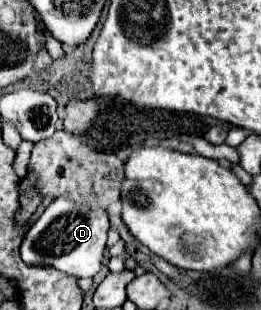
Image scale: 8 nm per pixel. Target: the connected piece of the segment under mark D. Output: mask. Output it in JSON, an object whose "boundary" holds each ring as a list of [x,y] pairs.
{"boundary":[[[55,198],[25,234],[21,244],[21,258],[31,266],[45,264],[77,278],[93,278],[101,270],[107,230],[109,220],[103,208],[91,208],[85,202]]]}

